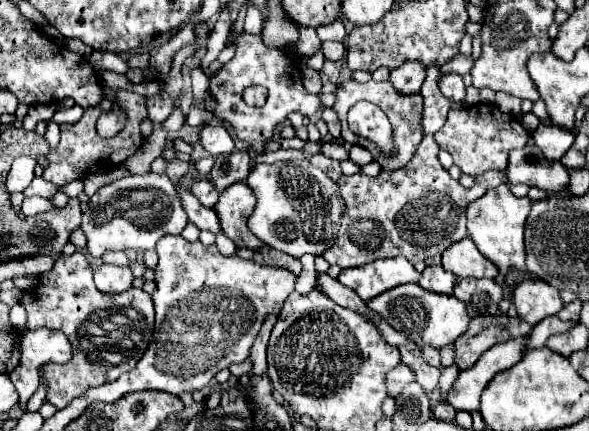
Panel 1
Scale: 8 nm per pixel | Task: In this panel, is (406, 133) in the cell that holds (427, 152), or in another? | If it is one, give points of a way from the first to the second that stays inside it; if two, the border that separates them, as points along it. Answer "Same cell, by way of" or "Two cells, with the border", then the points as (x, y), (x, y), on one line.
Two cells, with the border (382, 171), (392, 172), (405, 168), (409, 160), (415, 155), (415, 150), (417, 150), (417, 146), (420, 146), (424, 135)

